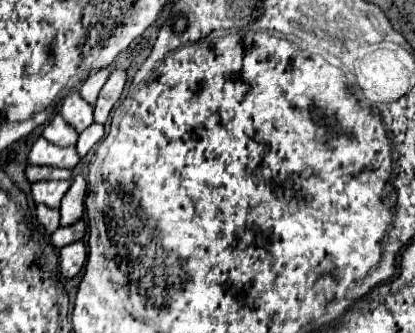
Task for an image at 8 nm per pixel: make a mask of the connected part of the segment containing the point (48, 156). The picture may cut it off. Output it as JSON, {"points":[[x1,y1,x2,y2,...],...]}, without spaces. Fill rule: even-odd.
{"points":[[38,139,28,155,30,165,40,165,40,167,60,167,60,169,74,169,78,165,80,157,74,147,56,147,48,143,46,139]]}

